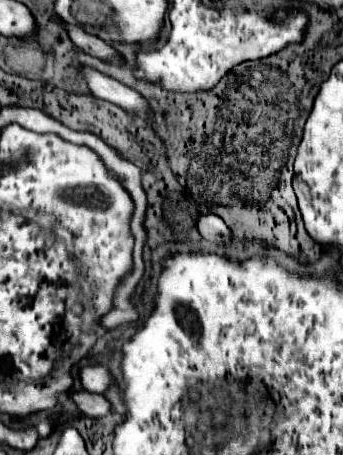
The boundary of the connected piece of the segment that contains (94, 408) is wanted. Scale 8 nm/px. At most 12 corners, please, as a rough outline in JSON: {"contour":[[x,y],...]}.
{"contour":[[75,391],[71,401],[87,417],[103,417],[109,403],[103,395]]}

